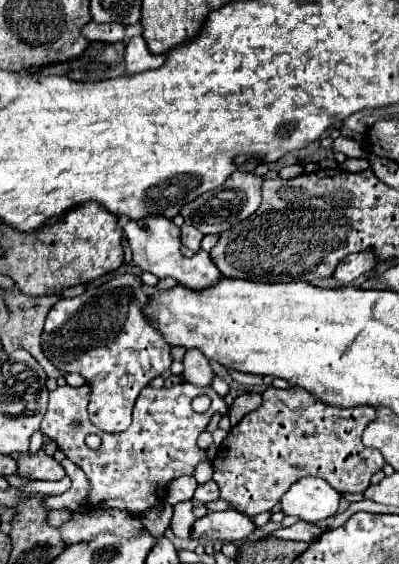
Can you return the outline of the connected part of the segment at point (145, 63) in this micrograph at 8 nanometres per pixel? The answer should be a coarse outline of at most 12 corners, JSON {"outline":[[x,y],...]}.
{"outline":[[144,37],[130,39],[128,73],[158,69],[166,55],[150,53]]}

